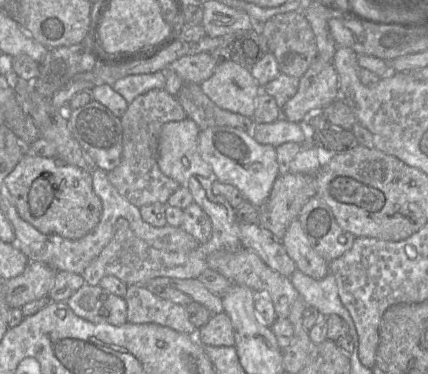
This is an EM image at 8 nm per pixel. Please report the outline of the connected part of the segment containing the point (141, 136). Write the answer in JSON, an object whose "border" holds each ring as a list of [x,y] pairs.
{"border":[[[152,89],[137,96],[128,104],[123,116],[122,155],[120,163],[107,173],[110,183],[131,204],[140,208],[153,203],[167,204],[169,197],[180,187],[164,175],[158,166],[158,141],[162,126],[187,117],[184,109],[165,89]]]}

